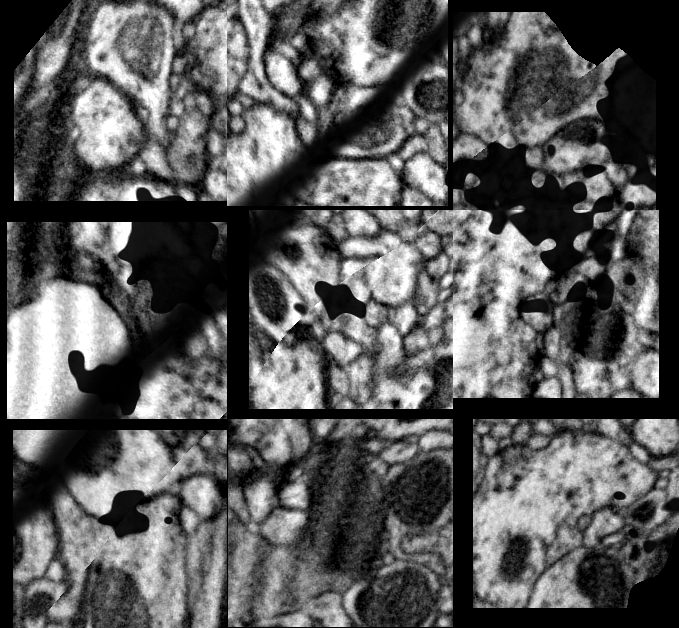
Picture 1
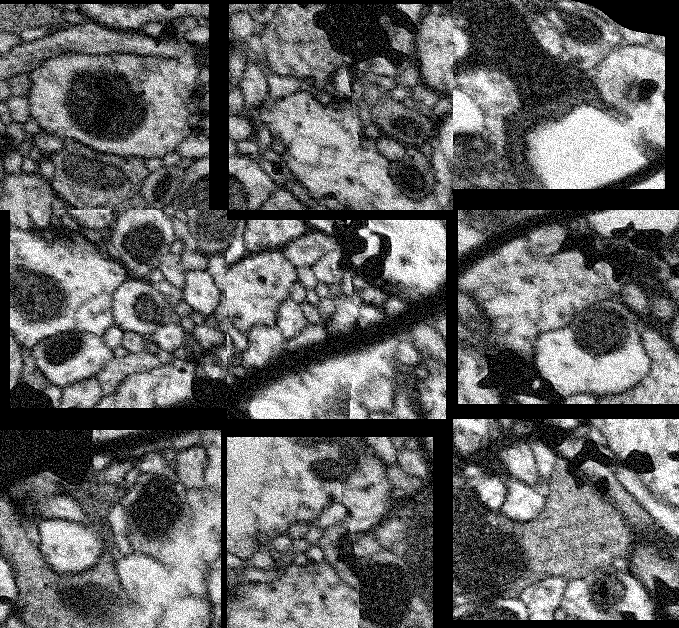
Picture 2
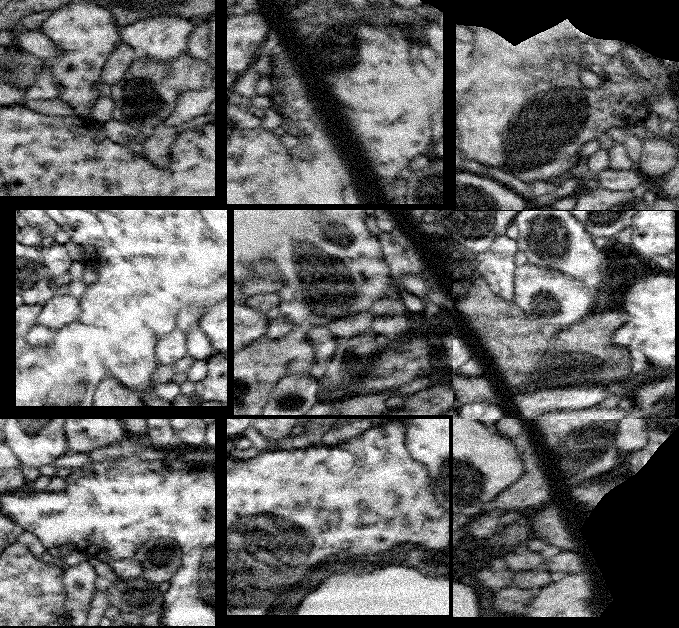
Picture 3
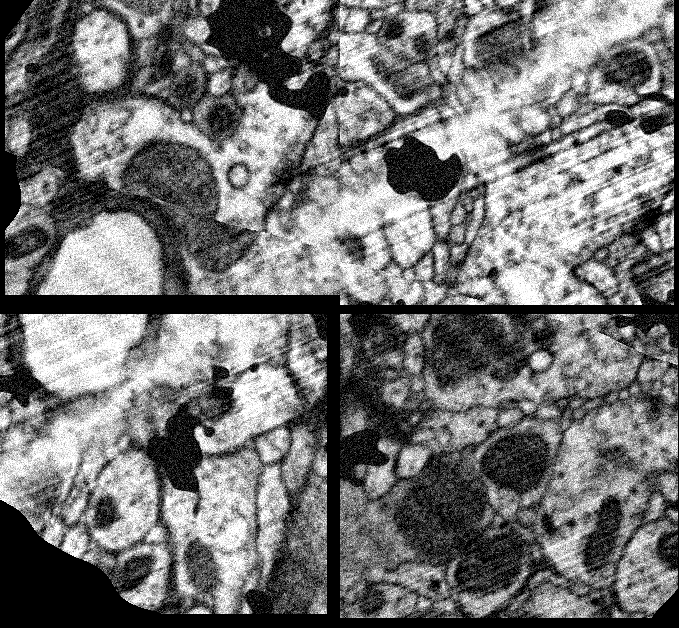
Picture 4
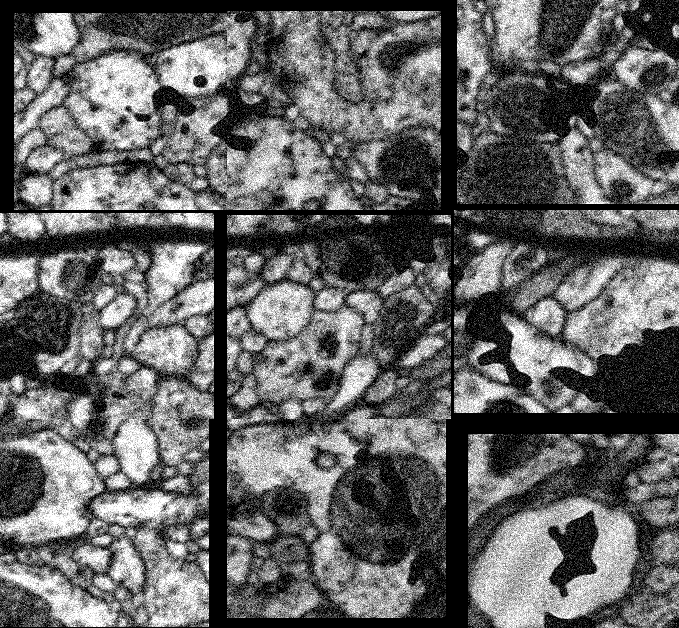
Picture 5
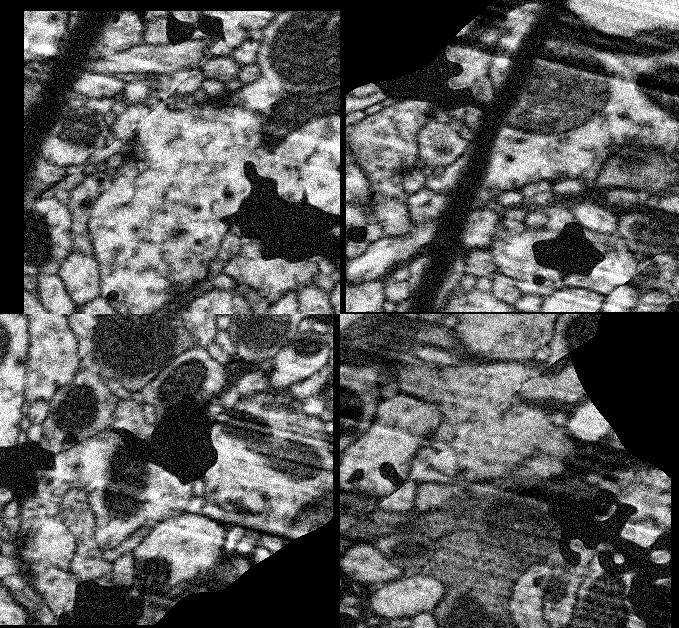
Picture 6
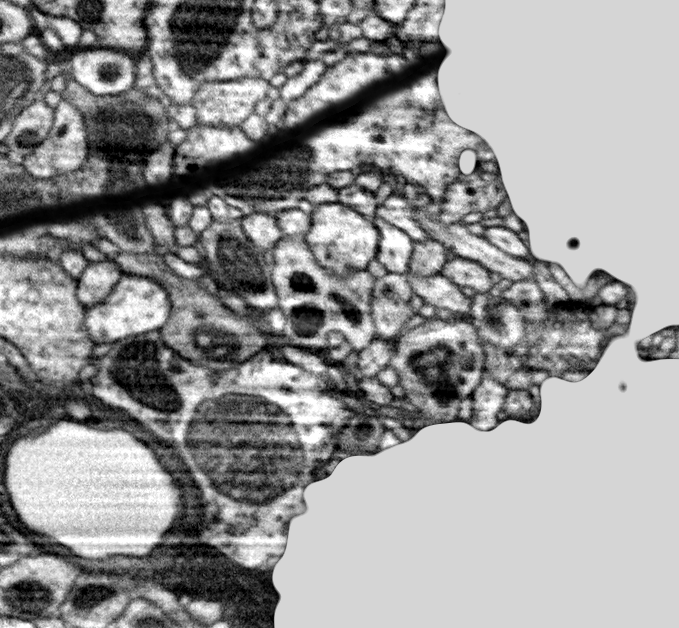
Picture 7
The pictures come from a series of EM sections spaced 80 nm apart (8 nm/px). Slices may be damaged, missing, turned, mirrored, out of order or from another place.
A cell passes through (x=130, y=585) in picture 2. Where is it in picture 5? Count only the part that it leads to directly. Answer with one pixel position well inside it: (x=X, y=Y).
(x=199, y=69)

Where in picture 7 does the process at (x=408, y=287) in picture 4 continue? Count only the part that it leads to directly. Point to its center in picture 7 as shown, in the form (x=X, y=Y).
(x=311, y=301)

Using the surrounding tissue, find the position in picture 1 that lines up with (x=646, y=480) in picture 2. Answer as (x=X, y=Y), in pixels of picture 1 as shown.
(x=175, y=585)

